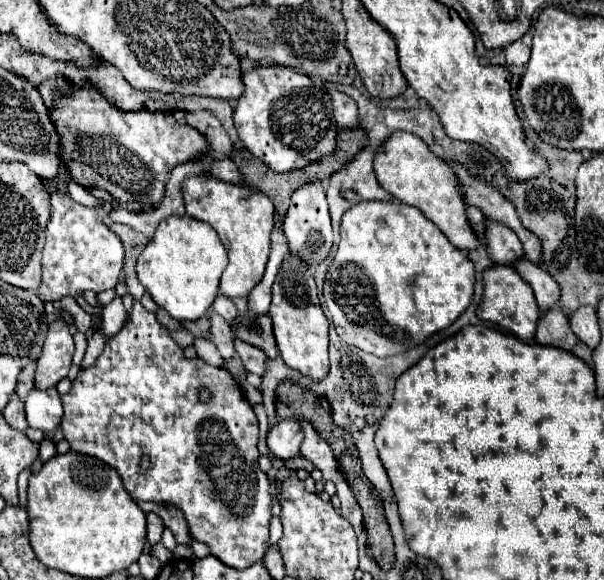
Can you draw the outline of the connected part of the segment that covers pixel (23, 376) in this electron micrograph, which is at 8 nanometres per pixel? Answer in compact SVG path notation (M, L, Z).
M28 363L20 375L18 375L18 383L16 383L16 391L20 395L20 399L24 399L28 395L28 391L34 387L34 369L36 369L36 363Z

